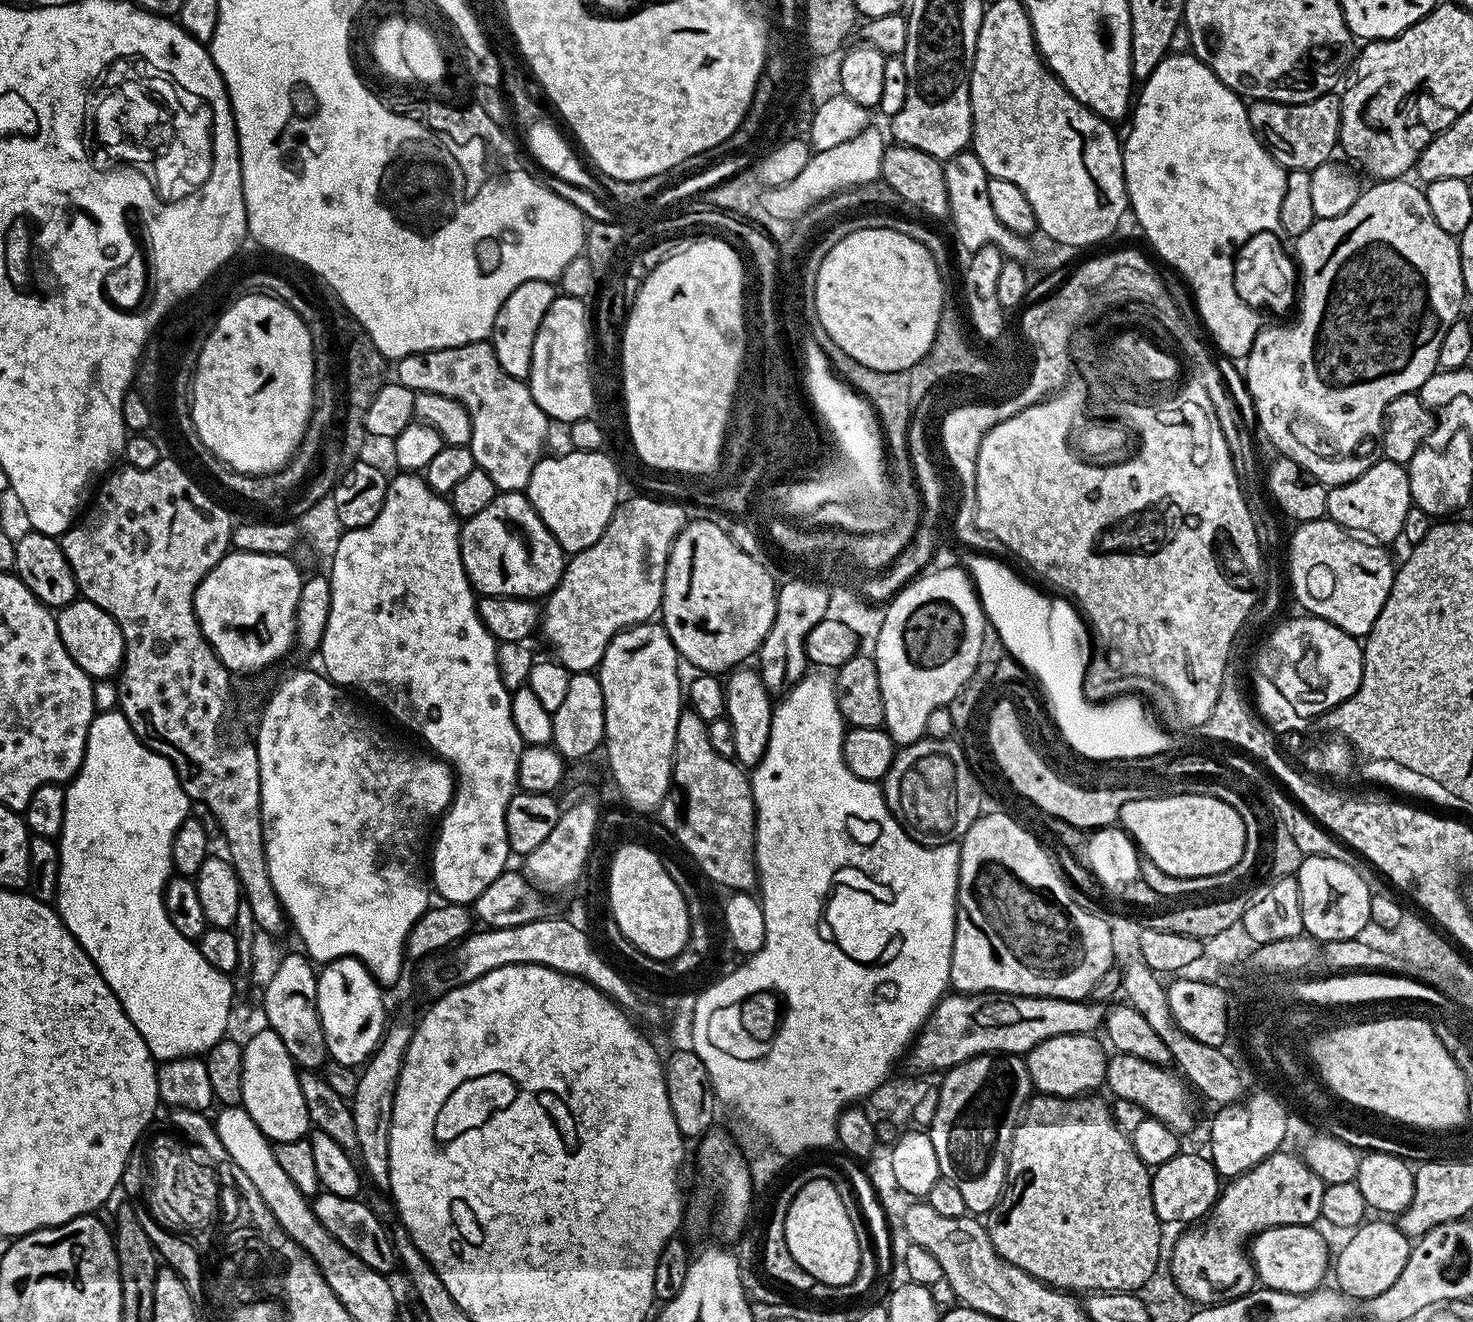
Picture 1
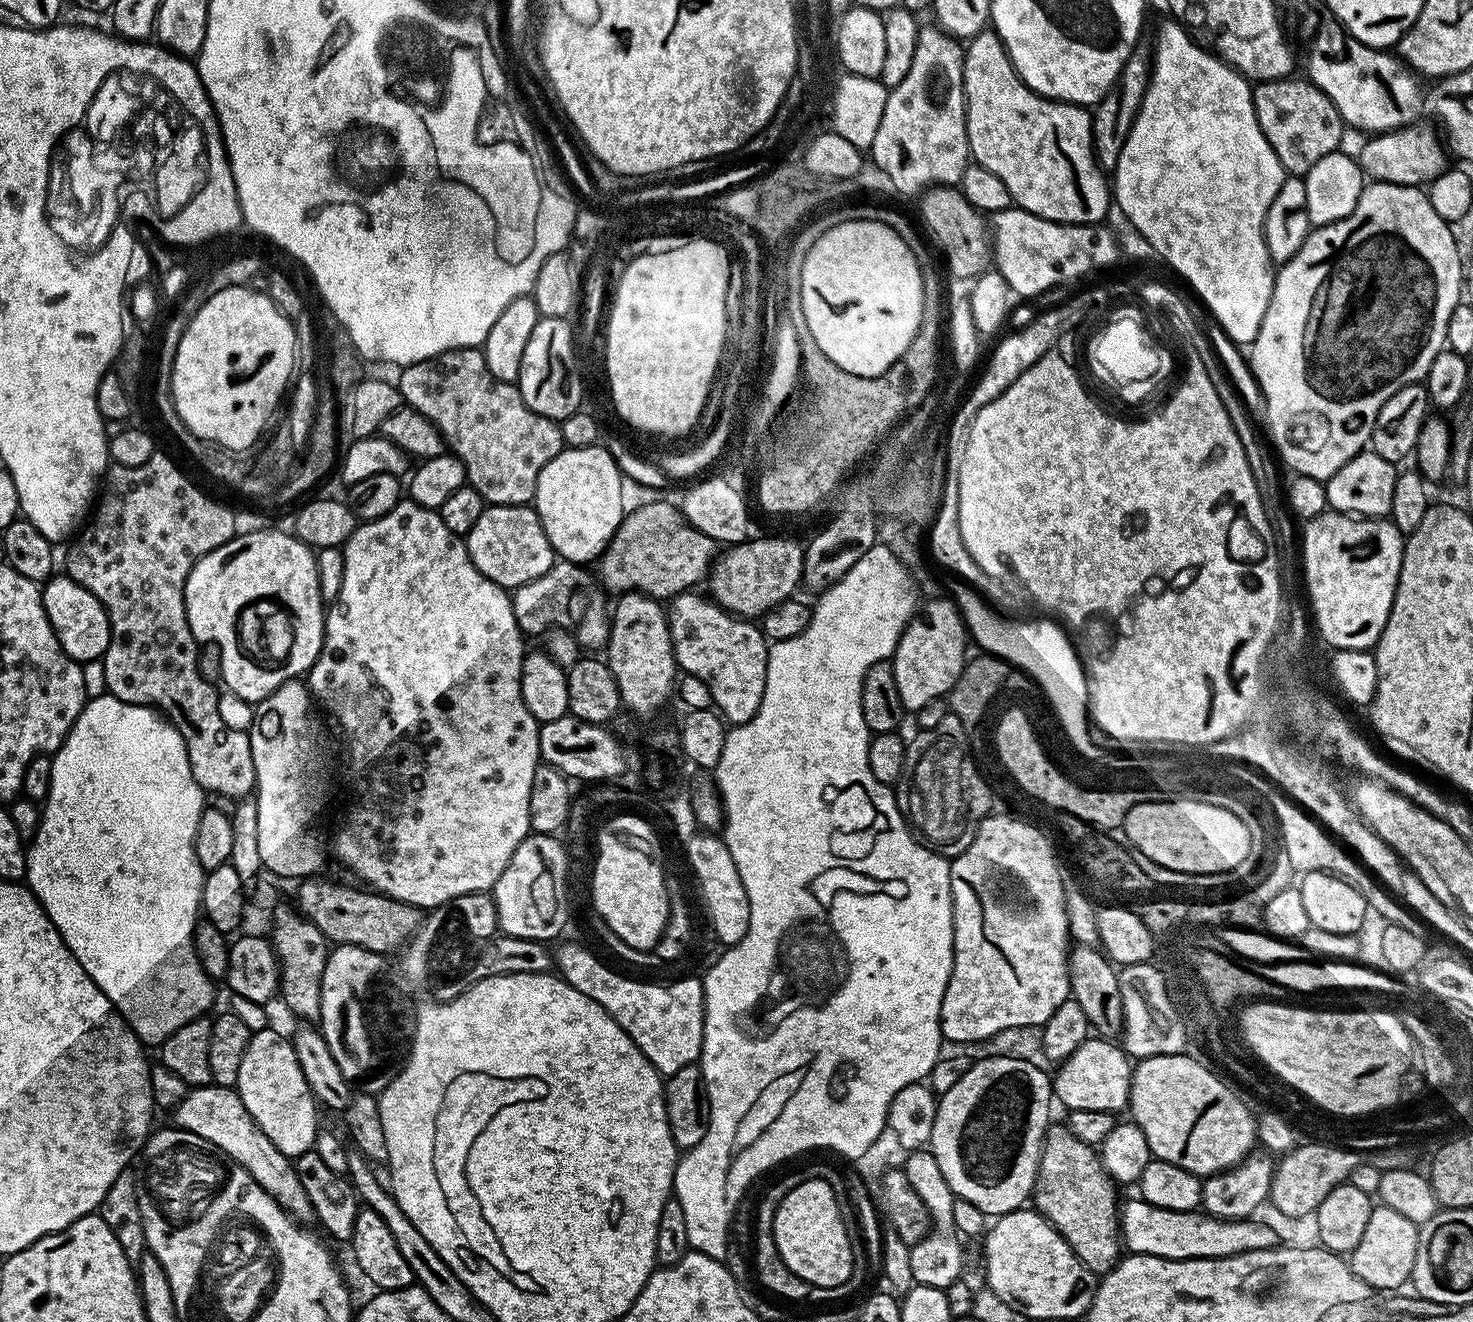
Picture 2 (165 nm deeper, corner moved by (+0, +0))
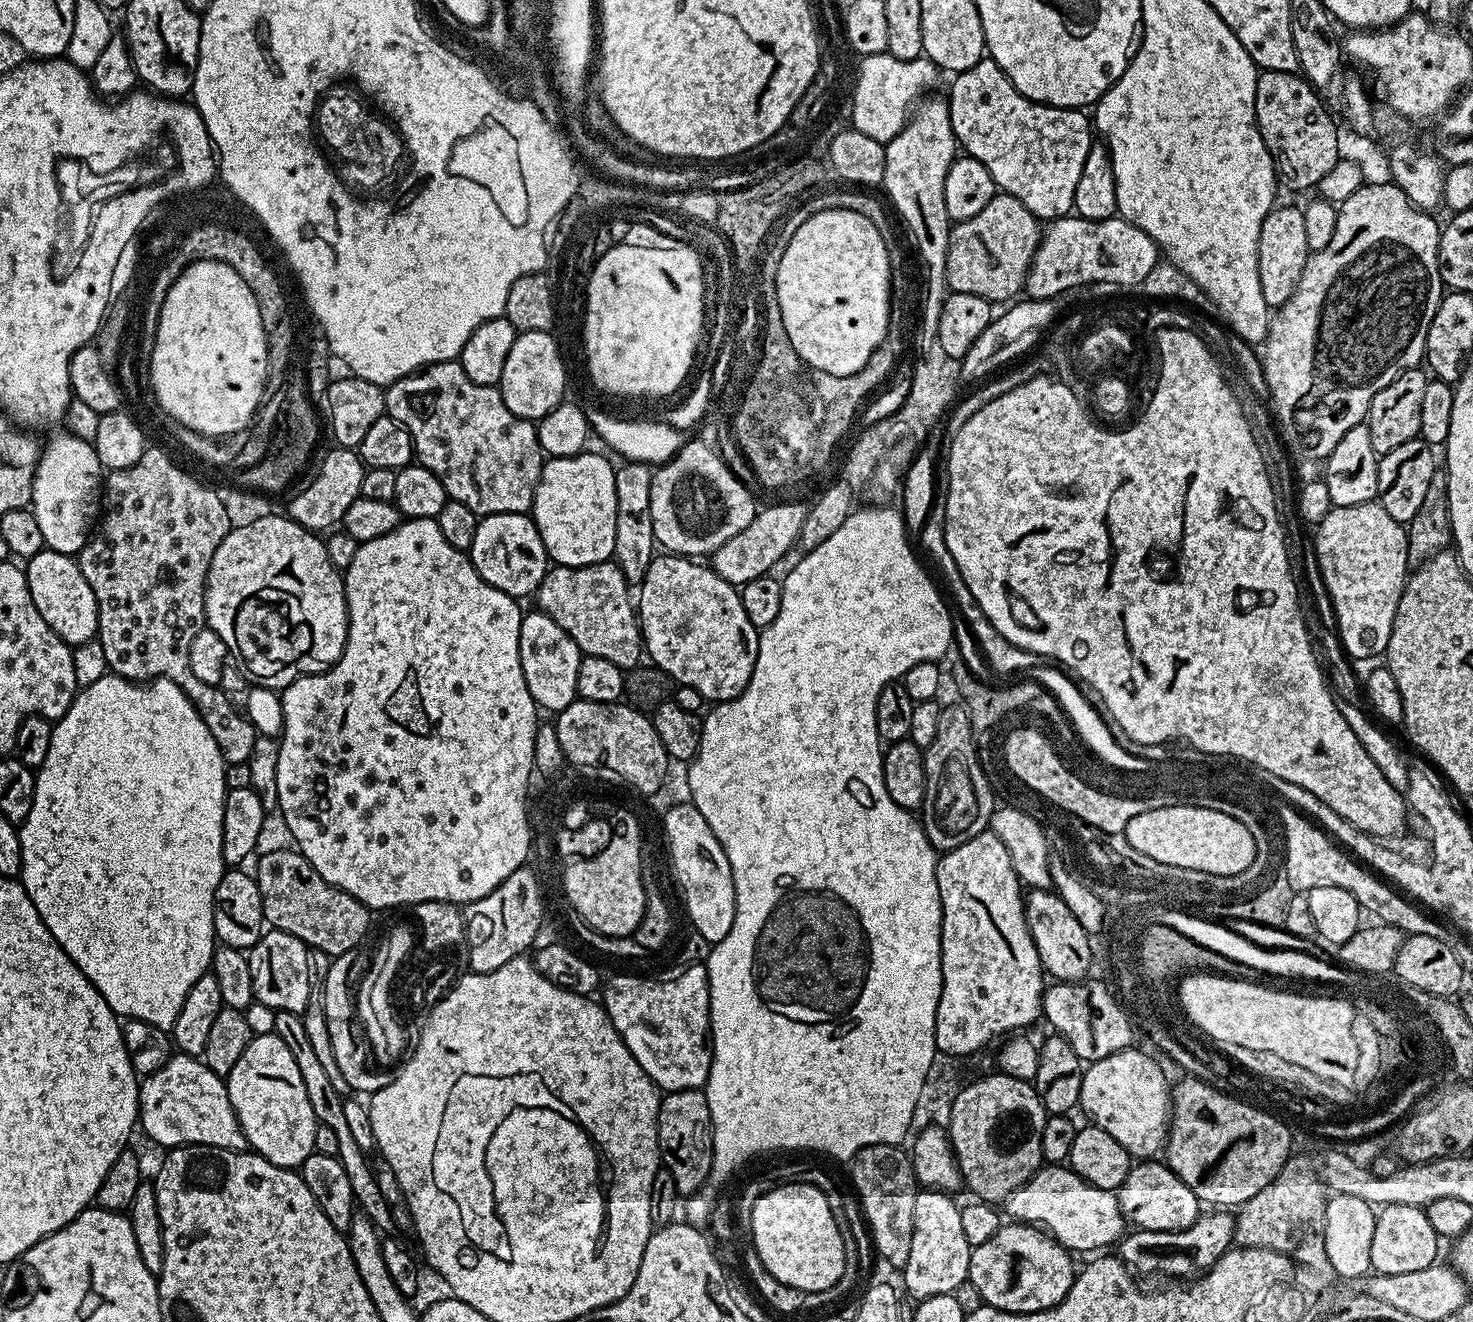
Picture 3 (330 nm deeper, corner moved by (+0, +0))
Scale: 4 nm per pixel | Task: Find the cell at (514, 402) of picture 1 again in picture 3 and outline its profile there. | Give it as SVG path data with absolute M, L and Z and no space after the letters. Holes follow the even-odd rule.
M459 359L443 360L437 364L426 364L420 371L412 372L409 376L403 376L402 379L387 385L384 393L384 406L387 415L394 417L410 434L412 451L418 463L426 466L426 470L438 474L449 500L457 500L462 502L462 506L470 506L470 510L474 510L477 516L481 518L494 514L506 514L507 512L527 513L531 509L532 499L536 496L536 484L540 481L546 457L543 450L540 449L536 424L531 420L523 420L521 416L513 414L506 406L499 387L474 382L474 378L470 378L470 374L466 374L466 370L461 366Z

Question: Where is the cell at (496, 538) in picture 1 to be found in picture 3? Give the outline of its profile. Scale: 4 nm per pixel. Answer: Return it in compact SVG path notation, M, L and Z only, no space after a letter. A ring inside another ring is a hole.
M522 512L483 517L474 534L470 559L487 584L513 598L531 597L540 587L542 578L550 567L548 552L544 549L535 520L531 515Z

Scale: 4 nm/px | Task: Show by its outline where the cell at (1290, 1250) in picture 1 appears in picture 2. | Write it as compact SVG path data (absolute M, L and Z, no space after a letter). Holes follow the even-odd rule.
M1143 1198L1123 1201L1118 1212L1122 1244L1137 1256L1157 1256L1167 1260L1201 1260L1242 1254L1250 1250L1266 1250L1277 1243L1268 1224L1255 1224L1255 1219L1220 1220L1203 1210L1183 1212L1154 1206Z

